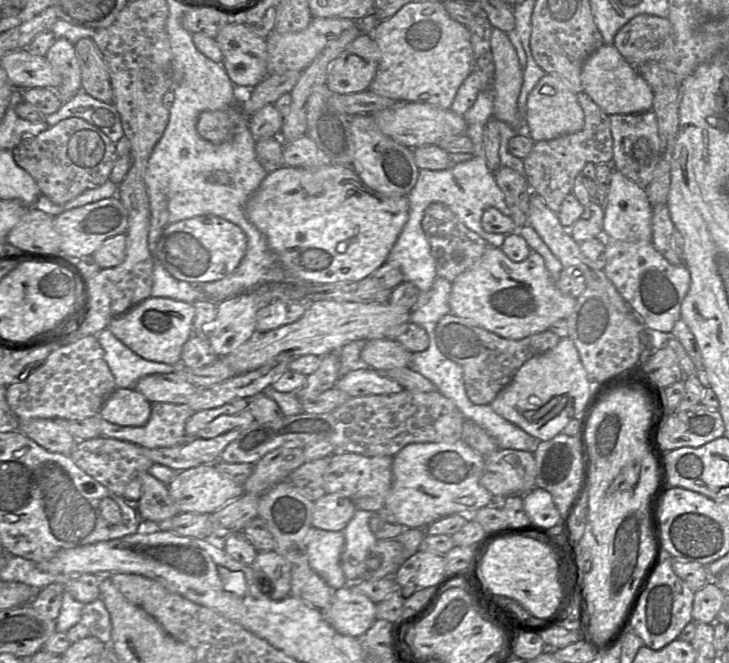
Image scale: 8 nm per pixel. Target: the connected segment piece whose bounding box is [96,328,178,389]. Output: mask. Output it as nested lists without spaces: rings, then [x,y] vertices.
[[[107,328],[96,337],[105,352],[105,360],[115,378],[117,388],[135,389],[142,377],[173,373],[178,367],[178,365],[149,361],[140,357]]]

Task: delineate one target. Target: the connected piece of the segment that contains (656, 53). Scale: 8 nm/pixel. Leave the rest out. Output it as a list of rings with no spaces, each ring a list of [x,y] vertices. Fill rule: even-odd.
[[[640,14],[626,23],[616,34],[615,46],[633,66],[646,62],[662,62],[674,46],[675,36],[667,18]]]

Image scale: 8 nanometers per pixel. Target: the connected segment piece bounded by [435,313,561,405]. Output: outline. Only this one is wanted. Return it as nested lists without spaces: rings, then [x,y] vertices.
[[[452,313],[439,320],[435,336],[440,351],[462,367],[467,396],[476,405],[490,404],[526,361],[554,348],[561,339],[550,330],[520,340],[506,339]]]

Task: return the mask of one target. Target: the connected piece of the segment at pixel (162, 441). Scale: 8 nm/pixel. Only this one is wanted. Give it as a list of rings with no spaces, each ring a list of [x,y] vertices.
[[[151,403],[151,416],[142,427],[120,426],[101,418],[102,436],[154,449],[171,447],[186,435],[185,425],[194,414],[186,404]]]

